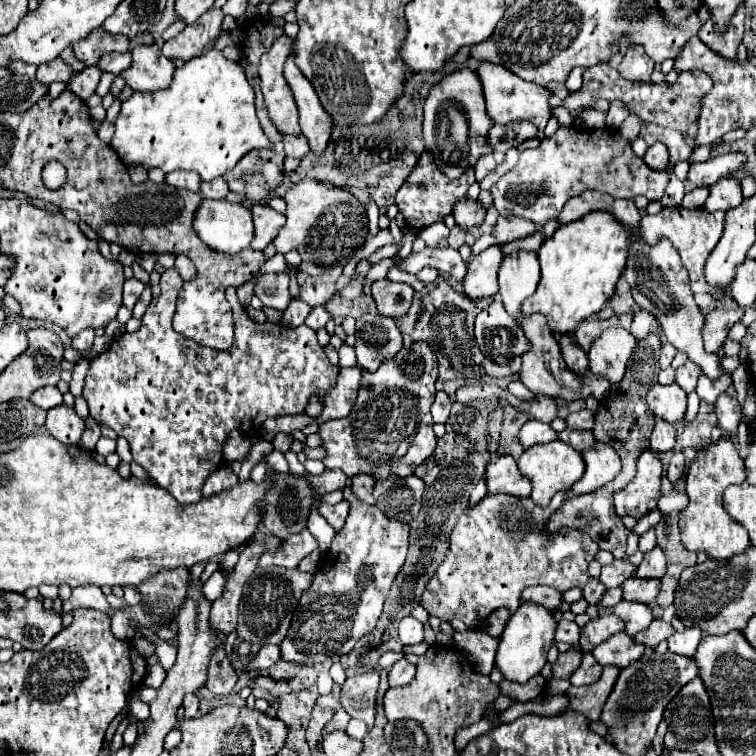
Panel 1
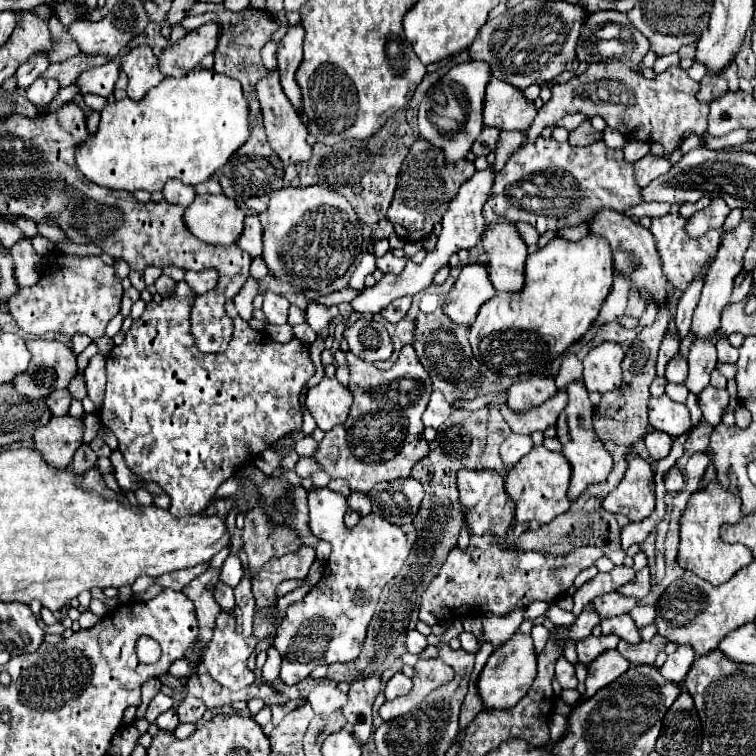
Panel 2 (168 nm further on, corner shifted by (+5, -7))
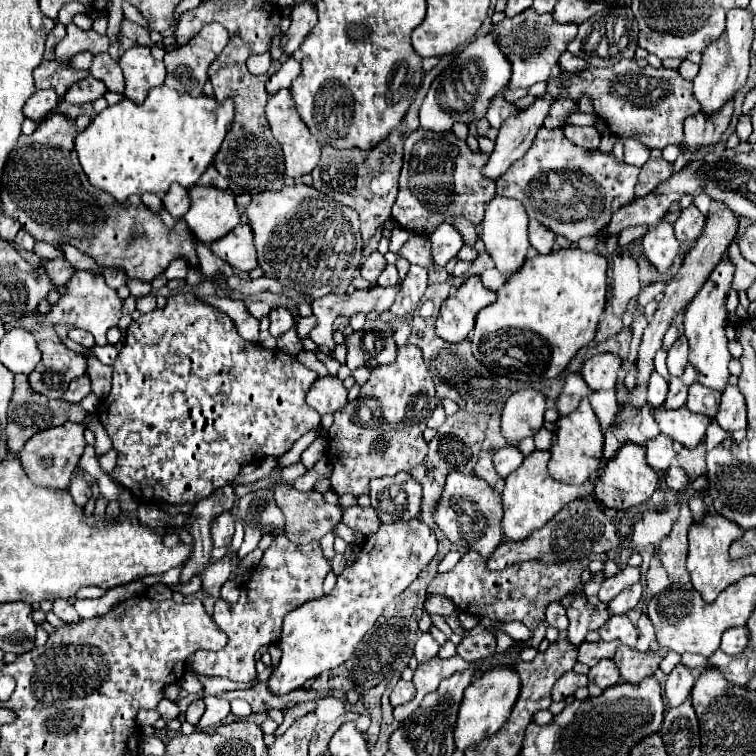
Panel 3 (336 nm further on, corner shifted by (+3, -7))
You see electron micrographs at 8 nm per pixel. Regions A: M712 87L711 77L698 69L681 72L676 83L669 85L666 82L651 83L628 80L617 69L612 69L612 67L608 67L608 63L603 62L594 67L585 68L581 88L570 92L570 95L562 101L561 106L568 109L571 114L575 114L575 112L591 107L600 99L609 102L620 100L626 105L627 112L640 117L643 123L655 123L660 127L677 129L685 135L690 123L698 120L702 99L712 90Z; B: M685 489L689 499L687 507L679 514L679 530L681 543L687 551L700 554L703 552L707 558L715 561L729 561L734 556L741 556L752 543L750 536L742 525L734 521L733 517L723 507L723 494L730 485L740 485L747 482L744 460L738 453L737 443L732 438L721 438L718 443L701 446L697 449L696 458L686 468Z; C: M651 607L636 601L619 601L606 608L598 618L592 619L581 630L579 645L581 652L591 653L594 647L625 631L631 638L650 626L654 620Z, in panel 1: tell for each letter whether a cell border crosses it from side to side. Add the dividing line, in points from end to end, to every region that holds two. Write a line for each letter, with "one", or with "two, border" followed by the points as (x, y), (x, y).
A: one
B: one
C: two, border (605, 612), (617, 616), (622, 621), (625, 630)

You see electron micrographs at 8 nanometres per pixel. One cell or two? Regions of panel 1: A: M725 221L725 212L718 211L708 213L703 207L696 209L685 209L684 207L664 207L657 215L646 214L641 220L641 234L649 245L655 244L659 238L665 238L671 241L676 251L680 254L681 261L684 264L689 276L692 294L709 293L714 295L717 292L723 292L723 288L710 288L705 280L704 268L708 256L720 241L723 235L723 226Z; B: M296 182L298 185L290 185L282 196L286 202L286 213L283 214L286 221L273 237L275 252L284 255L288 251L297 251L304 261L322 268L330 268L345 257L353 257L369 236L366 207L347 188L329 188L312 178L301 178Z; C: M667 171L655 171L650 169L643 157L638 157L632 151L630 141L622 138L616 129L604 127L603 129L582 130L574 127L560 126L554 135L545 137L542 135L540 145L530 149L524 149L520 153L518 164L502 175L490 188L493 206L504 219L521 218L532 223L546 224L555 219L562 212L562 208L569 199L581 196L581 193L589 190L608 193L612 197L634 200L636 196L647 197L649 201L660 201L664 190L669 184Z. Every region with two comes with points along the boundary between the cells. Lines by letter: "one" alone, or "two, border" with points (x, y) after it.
A: one
B: one
C: one

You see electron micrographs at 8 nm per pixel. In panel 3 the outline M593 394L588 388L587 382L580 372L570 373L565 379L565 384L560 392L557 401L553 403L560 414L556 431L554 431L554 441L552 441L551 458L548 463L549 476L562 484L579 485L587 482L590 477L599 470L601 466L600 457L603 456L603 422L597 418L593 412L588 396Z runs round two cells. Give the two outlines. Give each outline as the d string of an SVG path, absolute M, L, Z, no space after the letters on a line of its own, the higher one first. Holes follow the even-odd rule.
M570 373L565 379L565 384L557 401L553 404L557 407L560 417L567 416L574 412L581 400L588 398L589 394L593 394L593 391L588 388L581 373Z
M588 398L581 400L581 403L574 412L562 416L555 423L554 441L552 441L551 458L548 463L549 476L562 484L579 485L587 482L590 477L599 470L601 466L600 457L603 456L603 422L593 412Z

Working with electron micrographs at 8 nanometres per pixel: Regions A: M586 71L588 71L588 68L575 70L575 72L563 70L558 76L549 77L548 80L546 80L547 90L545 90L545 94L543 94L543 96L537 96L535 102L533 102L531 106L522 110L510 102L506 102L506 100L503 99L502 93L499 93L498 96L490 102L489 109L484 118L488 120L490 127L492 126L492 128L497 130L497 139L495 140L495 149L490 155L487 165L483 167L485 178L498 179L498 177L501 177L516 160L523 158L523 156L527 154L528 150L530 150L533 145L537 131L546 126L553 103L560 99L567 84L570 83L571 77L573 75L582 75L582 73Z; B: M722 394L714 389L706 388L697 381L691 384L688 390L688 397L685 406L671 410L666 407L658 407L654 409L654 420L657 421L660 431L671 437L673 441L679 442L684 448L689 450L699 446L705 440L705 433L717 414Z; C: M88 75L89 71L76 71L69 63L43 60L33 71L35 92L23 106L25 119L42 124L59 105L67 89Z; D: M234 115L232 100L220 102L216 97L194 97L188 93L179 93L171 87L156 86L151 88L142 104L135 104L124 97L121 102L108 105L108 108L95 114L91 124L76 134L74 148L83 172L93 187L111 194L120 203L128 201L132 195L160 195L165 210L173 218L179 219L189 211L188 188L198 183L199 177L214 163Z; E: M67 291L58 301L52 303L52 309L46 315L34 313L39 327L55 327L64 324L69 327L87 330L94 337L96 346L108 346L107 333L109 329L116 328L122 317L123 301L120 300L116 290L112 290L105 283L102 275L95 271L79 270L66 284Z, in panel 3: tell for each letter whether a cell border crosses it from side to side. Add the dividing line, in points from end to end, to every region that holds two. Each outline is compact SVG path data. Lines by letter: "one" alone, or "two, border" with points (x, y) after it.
A: two, border (520, 111), (507, 117), (497, 130)
B: two, border (685, 405), (690, 411), (703, 413), (713, 418)
C: two, border (35, 91), (50, 88), (61, 97)
D: two, border (187, 189), (174, 182), (160, 195)
E: one

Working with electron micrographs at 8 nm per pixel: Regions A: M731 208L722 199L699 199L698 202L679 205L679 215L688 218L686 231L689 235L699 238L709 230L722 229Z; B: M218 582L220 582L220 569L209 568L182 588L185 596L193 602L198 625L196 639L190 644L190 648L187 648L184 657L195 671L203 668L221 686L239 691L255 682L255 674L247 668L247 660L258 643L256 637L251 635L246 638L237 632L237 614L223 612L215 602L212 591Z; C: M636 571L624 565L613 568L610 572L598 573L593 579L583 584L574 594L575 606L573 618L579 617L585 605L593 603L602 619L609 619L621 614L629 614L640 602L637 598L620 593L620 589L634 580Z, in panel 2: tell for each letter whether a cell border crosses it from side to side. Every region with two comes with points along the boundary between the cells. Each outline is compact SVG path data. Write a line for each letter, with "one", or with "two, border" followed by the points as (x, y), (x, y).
A: two, border (711, 199), (709, 203), (697, 209), (688, 218)
B: two, border (221, 610), (213, 625), (212, 636), (203, 650), (201, 667)
C: two, border (619, 591), (604, 593), (596, 597), (592, 602)

